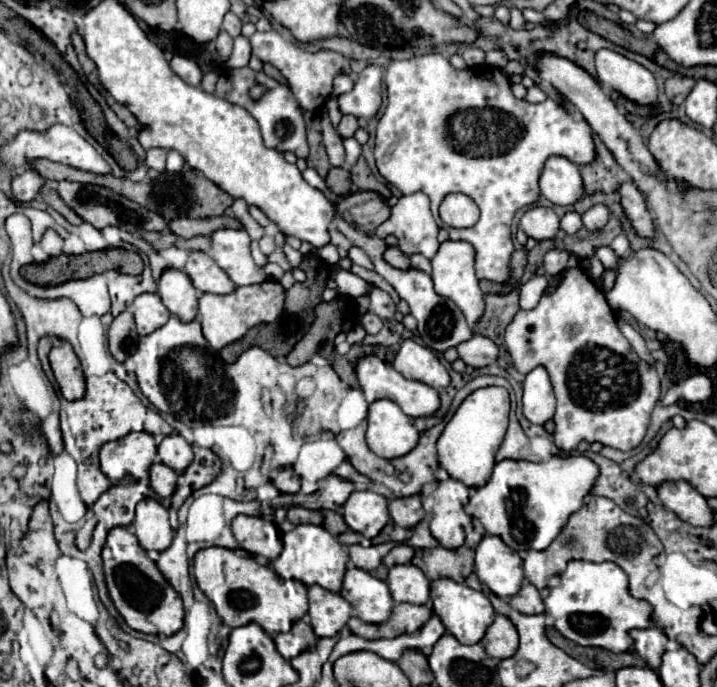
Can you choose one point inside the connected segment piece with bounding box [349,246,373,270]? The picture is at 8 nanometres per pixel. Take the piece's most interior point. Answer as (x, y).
(357, 255)

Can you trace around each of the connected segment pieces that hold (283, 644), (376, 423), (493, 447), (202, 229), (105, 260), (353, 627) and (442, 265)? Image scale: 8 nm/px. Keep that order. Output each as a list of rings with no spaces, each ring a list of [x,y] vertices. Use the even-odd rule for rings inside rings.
[[[297,620],[289,632],[275,636],[275,646],[285,660],[291,660],[299,656],[303,650],[309,650],[315,646],[315,632],[307,622]]]
[[[375,400],[369,404],[367,420],[367,446],[381,458],[393,460],[405,456],[419,440],[413,418],[391,400]]]
[[[489,386],[475,390],[471,396],[463,400],[463,404],[449,420],[437,442],[441,468],[445,468],[451,478],[463,482],[465,486],[487,484],[495,466],[495,454],[507,430],[507,420],[509,420],[509,394],[505,388]]]
[[[217,216],[207,220],[193,220],[193,218],[177,218],[169,222],[169,230],[181,238],[193,238],[193,236],[211,236],[213,232],[221,228],[231,228],[229,216]]]
[[[107,248],[107,250],[97,250],[97,252],[85,252],[79,256],[55,256],[49,258],[43,264],[29,264],[21,268],[21,276],[33,284],[41,284],[41,286],[51,286],[51,284],[61,284],[67,280],[75,280],[75,278],[89,278],[107,270],[123,270],[125,274],[141,274],[143,272],[143,260],[139,258],[137,252],[127,252],[123,248]]]
[[[395,604],[393,616],[383,624],[365,624],[359,618],[349,620],[349,630],[357,636],[367,640],[377,638],[395,638],[401,634],[411,634],[419,630],[429,618],[433,616],[429,606],[415,606],[415,604]]]
[[[447,240],[439,246],[439,252],[433,256],[431,264],[433,264],[431,276],[435,282],[435,292],[439,296],[453,300],[461,308],[461,312],[465,314],[467,322],[473,328],[479,322],[479,316],[483,316],[483,312],[485,312],[483,292],[479,288],[479,278],[475,276],[475,248],[471,248],[471,244],[467,244],[467,242]]]

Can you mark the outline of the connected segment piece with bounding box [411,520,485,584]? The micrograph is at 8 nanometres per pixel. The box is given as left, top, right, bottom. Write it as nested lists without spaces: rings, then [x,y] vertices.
[[[473,520],[473,526],[467,532],[467,540],[465,540],[467,546],[459,550],[447,550],[441,546],[431,548],[431,550],[417,550],[411,562],[417,568],[421,568],[429,580],[451,578],[463,584],[465,578],[473,572],[475,546],[479,544],[483,536],[485,536],[485,528],[479,524],[479,520]]]

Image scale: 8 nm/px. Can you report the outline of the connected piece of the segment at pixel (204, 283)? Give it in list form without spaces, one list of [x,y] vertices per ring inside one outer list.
[[[191,252],[189,262],[185,264],[183,272],[193,280],[193,286],[199,292],[211,292],[211,294],[231,294],[235,292],[233,280],[223,272],[215,260],[205,252]]]

